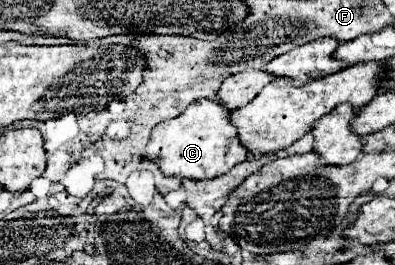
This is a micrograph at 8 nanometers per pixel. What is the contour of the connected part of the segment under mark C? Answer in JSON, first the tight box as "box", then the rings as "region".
{"box":[144,99,248,179],"region":[[[198,99],[174,119],[162,121],[152,129],[144,157],[154,161],[168,177],[182,179],[212,179],[228,173],[234,165],[246,161],[248,151],[240,145],[238,133],[230,123],[230,113],[220,103]]]}

